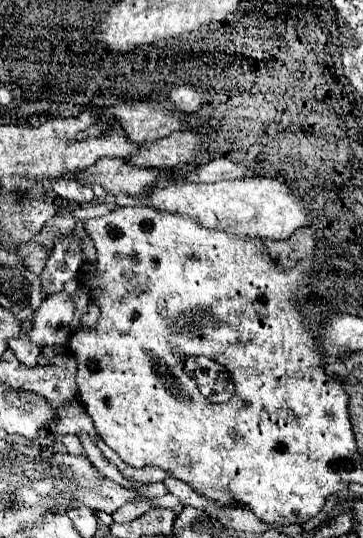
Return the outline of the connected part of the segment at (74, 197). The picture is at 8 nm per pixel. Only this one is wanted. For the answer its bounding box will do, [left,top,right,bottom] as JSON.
[52,178,94,204]

